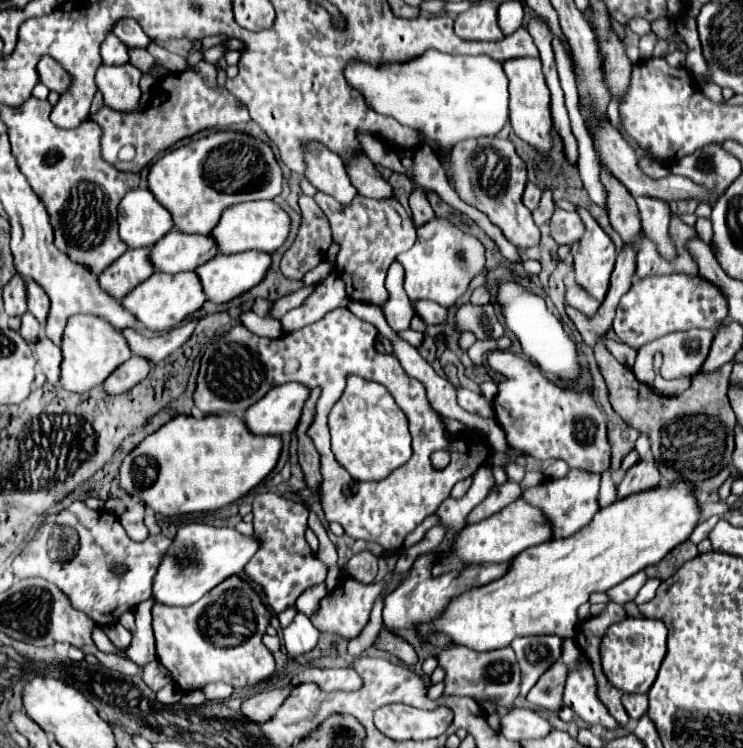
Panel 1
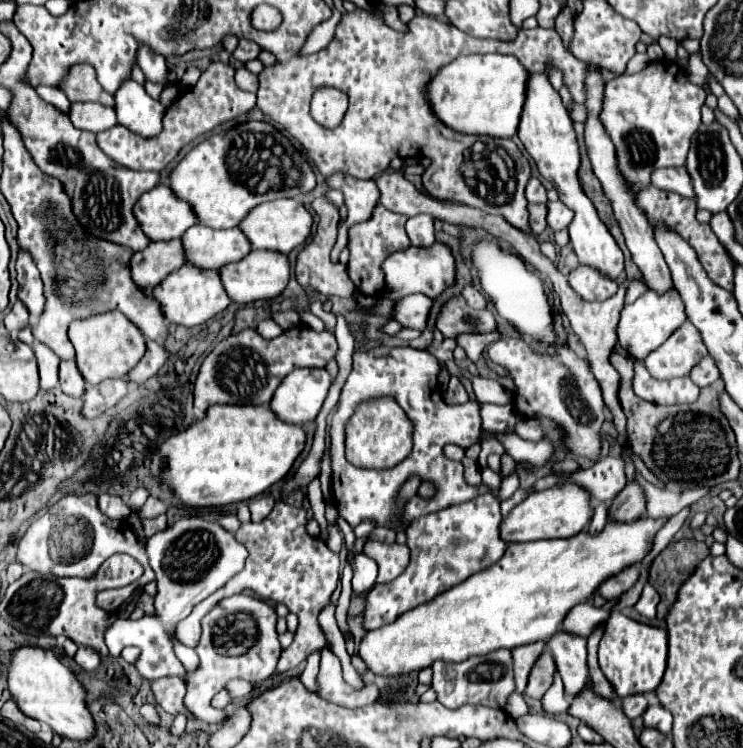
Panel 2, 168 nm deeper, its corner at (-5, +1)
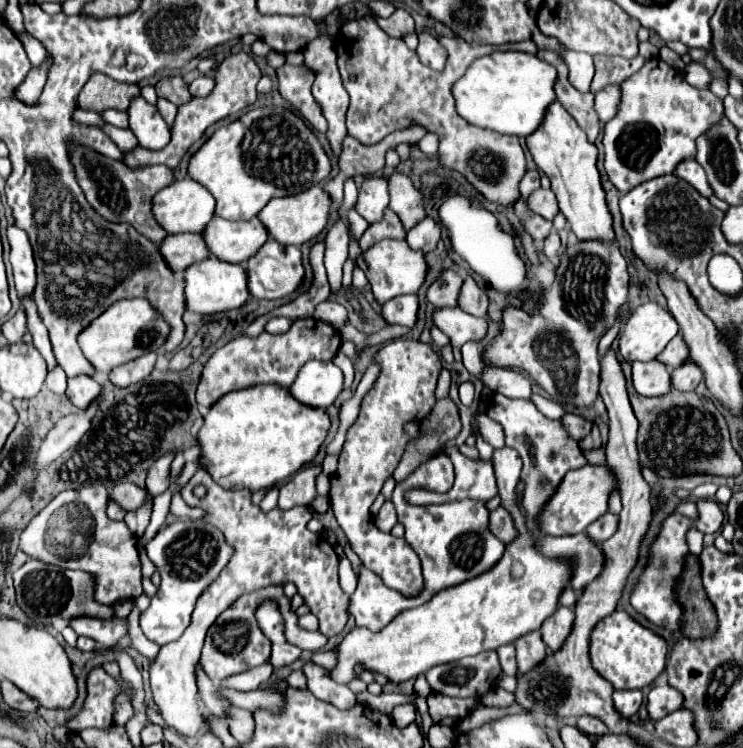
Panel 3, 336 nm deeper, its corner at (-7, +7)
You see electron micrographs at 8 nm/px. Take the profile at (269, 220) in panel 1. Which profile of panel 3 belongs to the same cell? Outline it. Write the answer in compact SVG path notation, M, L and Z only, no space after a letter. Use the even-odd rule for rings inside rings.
M316 184L296 196L284 196L280 200L270 200L268 208L264 208L264 212L260 212L258 220L264 224L264 228L268 228L268 236L280 244L294 244L294 246L302 246L304 242L316 238L326 222L328 222L328 214L330 214L330 198L328 194L322 190L322 184Z

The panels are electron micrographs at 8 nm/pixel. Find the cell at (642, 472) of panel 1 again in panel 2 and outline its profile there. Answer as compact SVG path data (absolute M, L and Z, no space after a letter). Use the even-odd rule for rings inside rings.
M626 484L626 488L612 500L608 508L608 520L610 522L632 522L634 518L642 516L646 512L646 498L642 488Z

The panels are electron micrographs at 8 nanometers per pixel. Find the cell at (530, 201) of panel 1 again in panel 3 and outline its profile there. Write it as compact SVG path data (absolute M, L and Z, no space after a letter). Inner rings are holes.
M528 170L526 176L522 178L520 182L520 192L522 192L522 198L528 198L534 190L540 188L540 174L538 170Z

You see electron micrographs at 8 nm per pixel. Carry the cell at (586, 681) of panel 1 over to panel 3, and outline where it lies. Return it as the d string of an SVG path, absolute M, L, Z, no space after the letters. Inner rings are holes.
M560 606L540 628L542 640L552 652L558 652L564 646L564 640L568 638L568 632L572 632L572 620L574 610Z

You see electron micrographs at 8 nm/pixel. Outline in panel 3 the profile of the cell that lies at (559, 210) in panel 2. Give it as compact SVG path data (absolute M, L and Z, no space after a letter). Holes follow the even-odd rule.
M540 188L540 190L536 190L526 202L528 202L528 206L530 206L536 214L544 216L546 220L554 220L554 216L560 212L560 208L556 206L556 196L554 196L552 190Z

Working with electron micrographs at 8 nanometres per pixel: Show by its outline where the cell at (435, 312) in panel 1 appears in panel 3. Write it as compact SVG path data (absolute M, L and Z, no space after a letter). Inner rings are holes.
M404 294L398 298L388 300L382 306L382 316L388 324L402 324L412 328L416 324L418 314L418 296L416 294Z

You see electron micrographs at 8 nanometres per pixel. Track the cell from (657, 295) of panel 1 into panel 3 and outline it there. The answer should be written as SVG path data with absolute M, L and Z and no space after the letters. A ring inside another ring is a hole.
M646 302L632 312L622 328L620 354L628 362L654 360L678 330L678 322L668 310L656 302Z

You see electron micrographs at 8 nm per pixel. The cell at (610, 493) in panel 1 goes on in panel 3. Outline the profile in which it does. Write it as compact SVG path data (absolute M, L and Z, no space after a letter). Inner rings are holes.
M586 532L580 536L542 536L538 540L540 550L546 556L562 556L570 558L574 556L574 572L570 586L576 592L584 592L584 584L590 584L600 574L600 568L604 568L604 552L602 544L596 544L594 540L588 540Z

